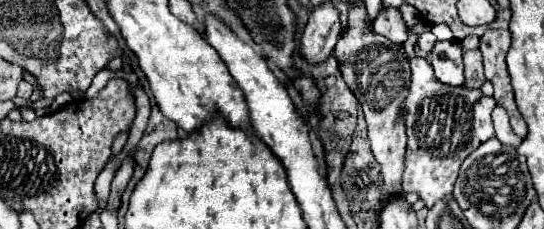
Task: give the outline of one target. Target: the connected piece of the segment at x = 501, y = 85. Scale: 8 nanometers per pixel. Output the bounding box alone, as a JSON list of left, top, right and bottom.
[480,29,528,139]

